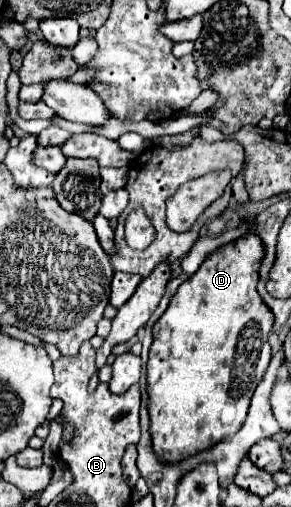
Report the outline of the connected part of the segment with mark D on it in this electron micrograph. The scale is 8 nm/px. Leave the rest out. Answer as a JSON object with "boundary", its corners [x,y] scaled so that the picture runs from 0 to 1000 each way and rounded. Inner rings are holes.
{"boundary":[[[876,434],[856,438],[863,450],[842,465],[759,485],[746,493],[753,505],[711,505],[684,533],[615,564],[567,619],[526,643],[526,679],[505,714],[505,777],[533,895],[567,911],[615,911],[808,856],[835,840],[863,777],[924,722],[924,659],[938,655],[945,623],[883,576],[904,473],[869,458]]]}

